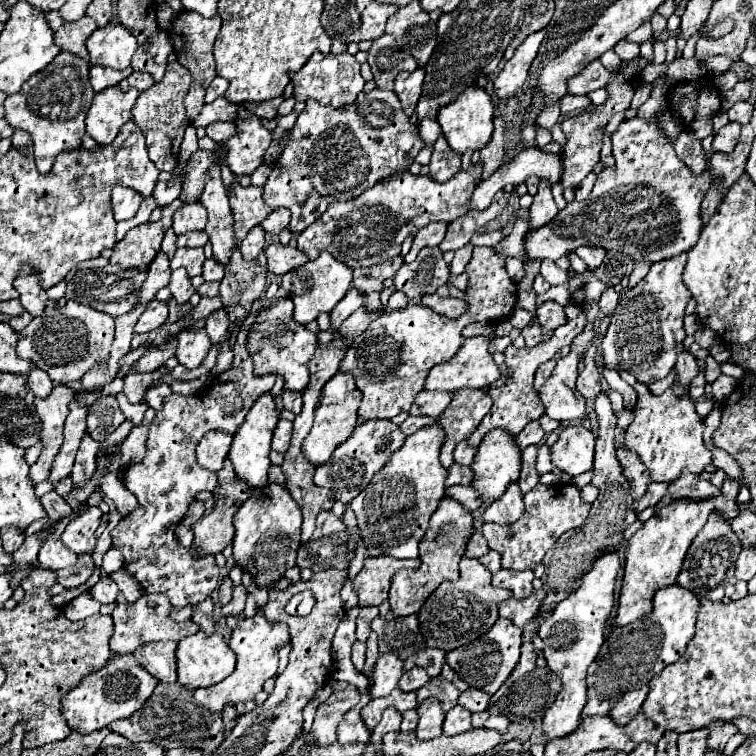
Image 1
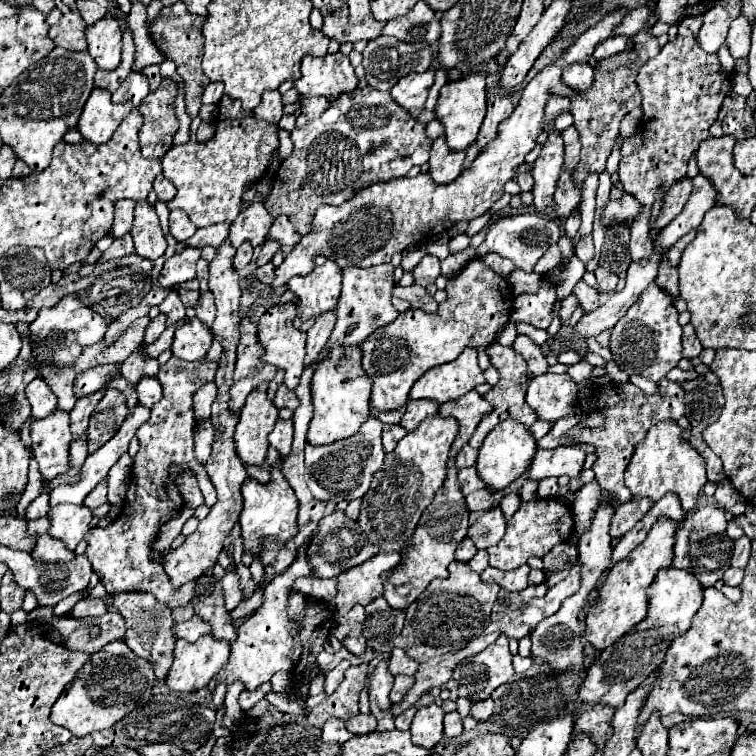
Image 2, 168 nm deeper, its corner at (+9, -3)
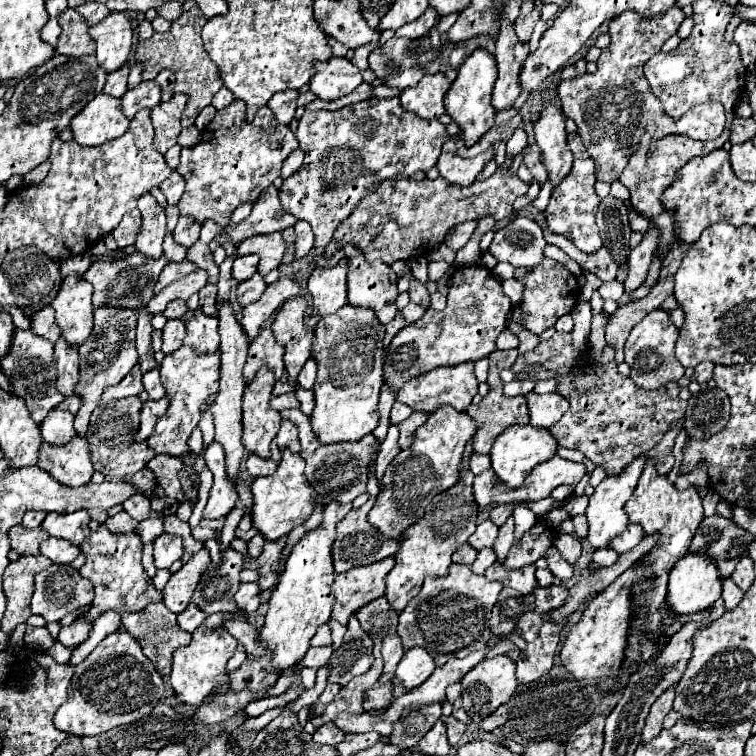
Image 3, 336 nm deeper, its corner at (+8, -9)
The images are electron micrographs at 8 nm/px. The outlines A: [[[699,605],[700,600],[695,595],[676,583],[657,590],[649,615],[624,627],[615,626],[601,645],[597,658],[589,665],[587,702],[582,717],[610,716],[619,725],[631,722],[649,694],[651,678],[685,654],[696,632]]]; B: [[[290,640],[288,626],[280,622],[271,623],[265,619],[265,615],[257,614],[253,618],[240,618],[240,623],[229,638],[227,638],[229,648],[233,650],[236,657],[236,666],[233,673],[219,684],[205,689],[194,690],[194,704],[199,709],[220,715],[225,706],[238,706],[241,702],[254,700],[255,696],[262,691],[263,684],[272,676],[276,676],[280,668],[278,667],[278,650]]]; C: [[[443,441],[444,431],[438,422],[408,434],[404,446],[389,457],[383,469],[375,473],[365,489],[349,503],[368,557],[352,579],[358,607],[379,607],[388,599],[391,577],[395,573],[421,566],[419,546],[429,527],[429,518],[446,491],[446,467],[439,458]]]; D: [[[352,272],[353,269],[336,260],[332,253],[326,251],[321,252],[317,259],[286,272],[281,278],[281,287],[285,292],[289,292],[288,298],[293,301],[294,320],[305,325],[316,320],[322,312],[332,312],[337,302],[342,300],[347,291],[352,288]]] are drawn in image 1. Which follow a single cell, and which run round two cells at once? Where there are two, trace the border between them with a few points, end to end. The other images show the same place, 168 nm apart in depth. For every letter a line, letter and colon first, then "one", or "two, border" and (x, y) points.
A: two, border (647, 684), (645, 683), (628, 691), (612, 707), (610, 715)
B: one
C: two, border (368, 557), (376, 555), (400, 558), (418, 557)
D: one

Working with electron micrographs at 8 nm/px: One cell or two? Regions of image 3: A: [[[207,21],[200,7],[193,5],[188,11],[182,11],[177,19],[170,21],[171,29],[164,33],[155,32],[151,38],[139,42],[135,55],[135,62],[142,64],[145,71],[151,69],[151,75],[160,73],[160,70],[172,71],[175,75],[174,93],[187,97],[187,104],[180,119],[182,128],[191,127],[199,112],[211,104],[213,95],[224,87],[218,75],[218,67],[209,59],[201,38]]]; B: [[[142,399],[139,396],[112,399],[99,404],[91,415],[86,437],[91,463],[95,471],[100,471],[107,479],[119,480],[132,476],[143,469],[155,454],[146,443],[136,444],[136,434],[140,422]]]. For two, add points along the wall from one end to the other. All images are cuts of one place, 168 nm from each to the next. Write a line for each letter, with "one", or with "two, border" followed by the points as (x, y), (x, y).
A: one
B: one

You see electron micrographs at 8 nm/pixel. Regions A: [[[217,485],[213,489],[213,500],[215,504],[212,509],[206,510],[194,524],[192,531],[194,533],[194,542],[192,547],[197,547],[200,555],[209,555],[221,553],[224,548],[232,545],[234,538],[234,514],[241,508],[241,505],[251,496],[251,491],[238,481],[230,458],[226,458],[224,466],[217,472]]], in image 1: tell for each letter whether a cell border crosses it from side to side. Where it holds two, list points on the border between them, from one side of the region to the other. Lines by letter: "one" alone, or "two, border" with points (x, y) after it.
A: one

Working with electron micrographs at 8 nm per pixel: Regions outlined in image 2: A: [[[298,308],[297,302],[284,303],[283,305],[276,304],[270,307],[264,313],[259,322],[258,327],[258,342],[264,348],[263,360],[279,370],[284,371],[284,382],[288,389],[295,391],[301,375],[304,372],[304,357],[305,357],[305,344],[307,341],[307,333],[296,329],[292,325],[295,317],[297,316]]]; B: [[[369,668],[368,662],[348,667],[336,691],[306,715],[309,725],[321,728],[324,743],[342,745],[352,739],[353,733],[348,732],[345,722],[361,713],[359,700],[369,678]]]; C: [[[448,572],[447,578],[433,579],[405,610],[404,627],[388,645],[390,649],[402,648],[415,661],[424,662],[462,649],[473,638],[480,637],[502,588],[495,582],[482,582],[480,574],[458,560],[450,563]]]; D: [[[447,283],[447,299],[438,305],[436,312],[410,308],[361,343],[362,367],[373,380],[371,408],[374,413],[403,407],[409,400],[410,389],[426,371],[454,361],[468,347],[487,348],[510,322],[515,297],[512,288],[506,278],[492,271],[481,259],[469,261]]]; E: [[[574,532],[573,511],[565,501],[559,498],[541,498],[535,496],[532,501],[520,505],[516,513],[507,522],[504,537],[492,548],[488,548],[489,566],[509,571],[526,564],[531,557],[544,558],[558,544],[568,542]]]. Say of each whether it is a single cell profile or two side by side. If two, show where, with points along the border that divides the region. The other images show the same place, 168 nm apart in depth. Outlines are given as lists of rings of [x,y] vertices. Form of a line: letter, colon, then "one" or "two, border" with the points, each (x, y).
A: one
B: two, border (345, 721), (337, 716), (331, 716), (320, 727)
C: one
D: one
E: one

